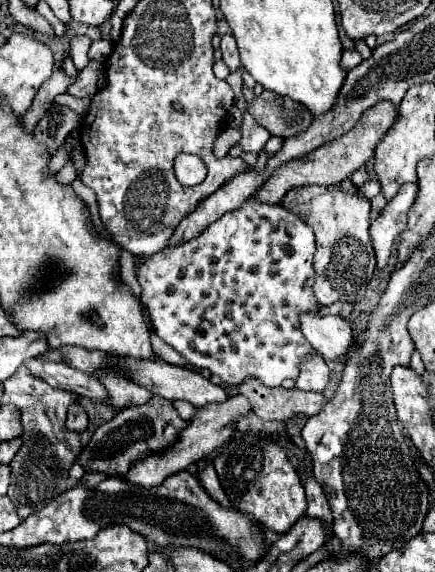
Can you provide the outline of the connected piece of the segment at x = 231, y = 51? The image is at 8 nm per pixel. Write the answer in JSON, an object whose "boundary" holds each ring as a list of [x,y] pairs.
{"boundary":[[[223,34],[221,36],[221,52],[223,52],[223,62],[229,66],[231,72],[235,72],[241,62],[239,62],[239,50],[237,50],[237,42],[231,34]]]}

